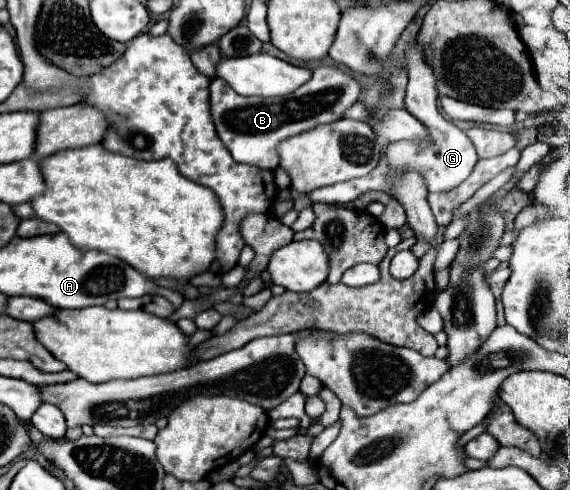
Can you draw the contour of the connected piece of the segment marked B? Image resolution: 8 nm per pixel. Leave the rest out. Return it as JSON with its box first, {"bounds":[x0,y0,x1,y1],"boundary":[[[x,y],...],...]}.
{"bounds":[210,67,360,169],"boundary":[[[318,67],[308,83],[286,97],[242,97],[234,93],[222,79],[212,79],[210,85],[210,115],[218,137],[238,163],[250,163],[260,169],[276,169],[276,147],[286,137],[308,131],[320,123],[338,121],[344,111],[360,97],[360,85],[338,67]]]}

